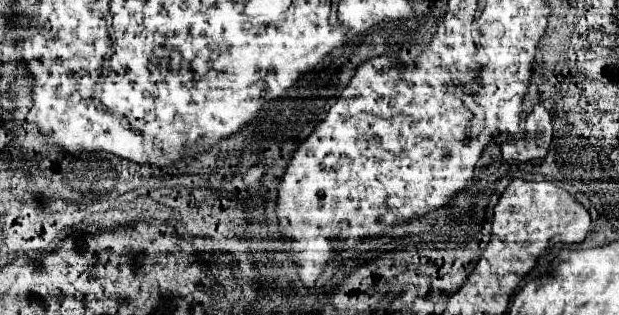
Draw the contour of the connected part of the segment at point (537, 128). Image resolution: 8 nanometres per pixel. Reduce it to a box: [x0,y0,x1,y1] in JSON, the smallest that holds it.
[501,104,553,162]

